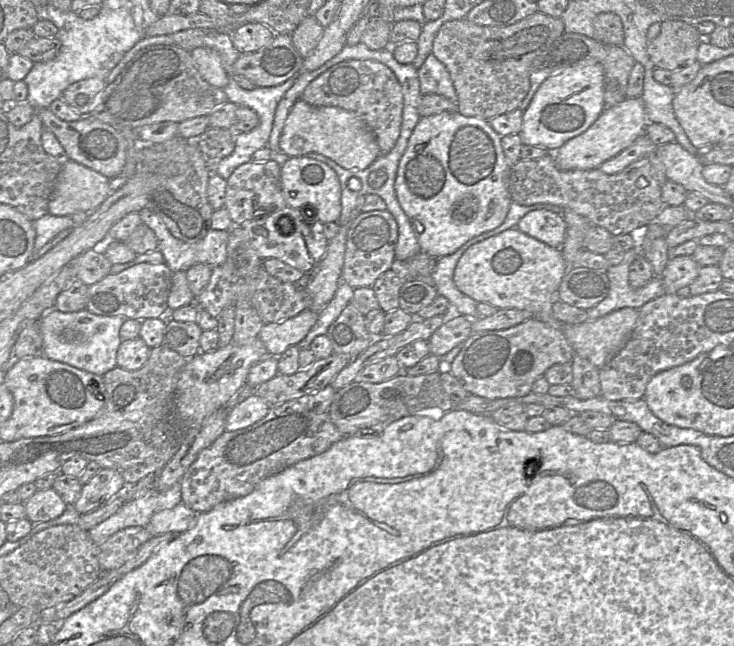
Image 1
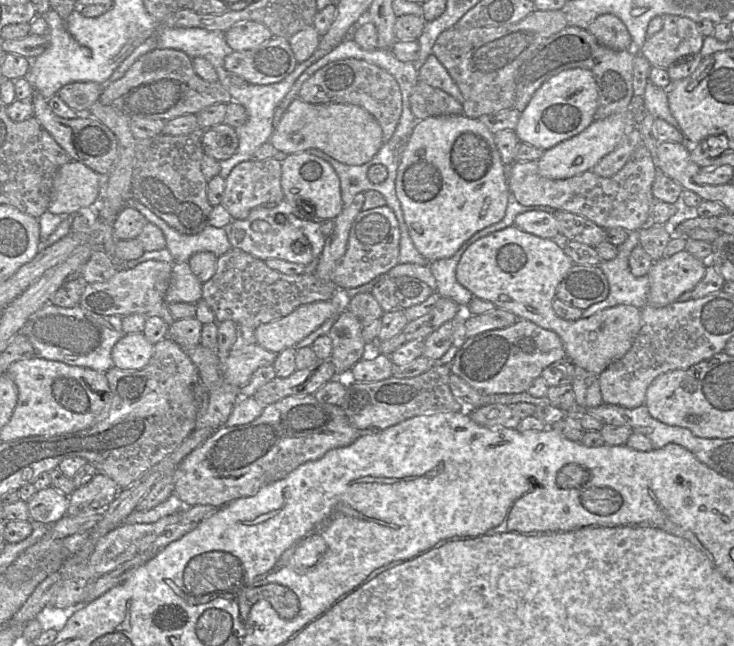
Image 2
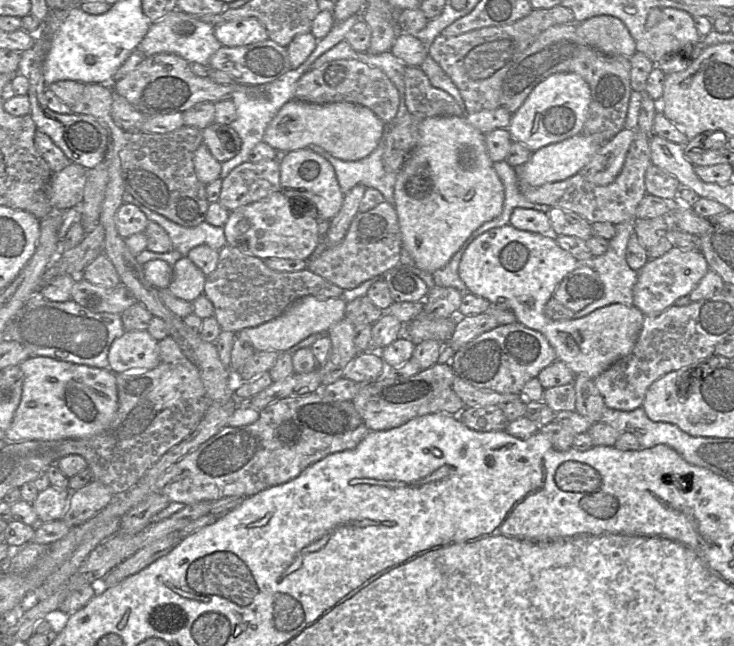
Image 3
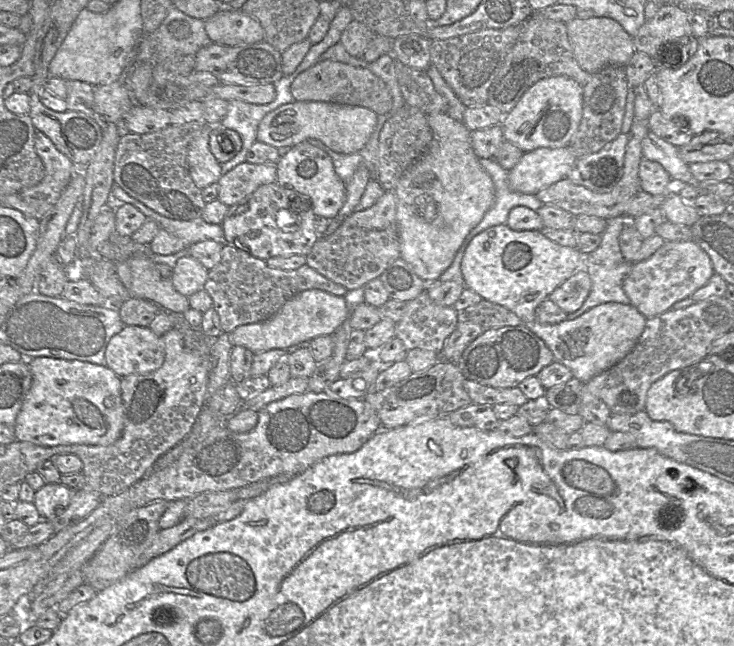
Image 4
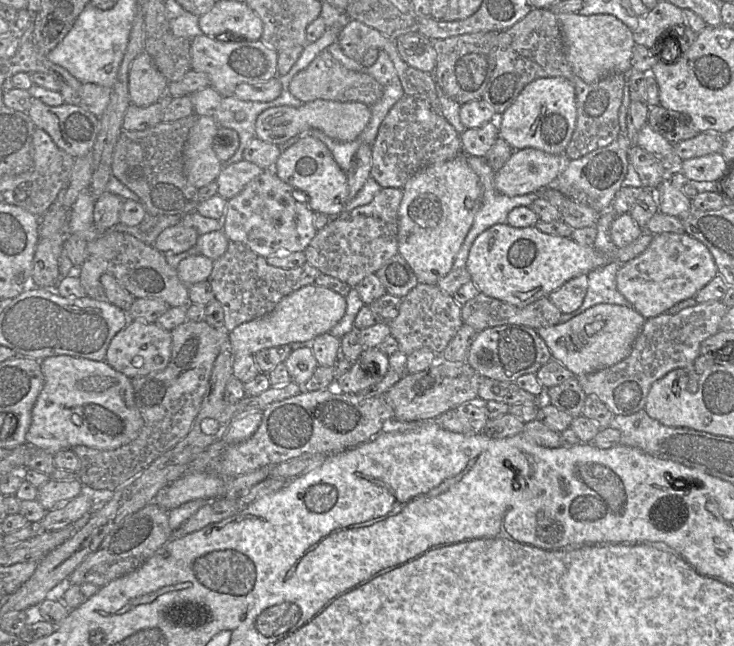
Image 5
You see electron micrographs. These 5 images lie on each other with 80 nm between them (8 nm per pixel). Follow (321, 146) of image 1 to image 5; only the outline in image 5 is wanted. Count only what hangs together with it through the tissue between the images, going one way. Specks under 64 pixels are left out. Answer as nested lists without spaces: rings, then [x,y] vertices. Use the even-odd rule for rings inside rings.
[[[314,100],[300,107],[279,106],[262,112],[256,120],[255,137],[273,145],[280,145],[294,136],[303,136],[312,129],[318,129],[334,140],[350,142],[363,132],[370,118],[370,108],[361,102]]]

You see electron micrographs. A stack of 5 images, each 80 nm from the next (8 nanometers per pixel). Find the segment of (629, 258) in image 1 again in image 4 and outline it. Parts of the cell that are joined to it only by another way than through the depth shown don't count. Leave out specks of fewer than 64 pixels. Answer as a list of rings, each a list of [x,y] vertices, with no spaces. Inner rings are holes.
[[[622,215],[607,220],[607,226],[601,234],[601,243],[598,248],[591,253],[584,255],[583,266],[591,279],[591,291],[584,301],[583,305],[573,313],[567,315],[566,320],[573,320],[584,314],[589,309],[607,302],[617,302],[622,304],[630,304],[623,289],[623,281],[629,275],[633,263],[627,262],[620,251],[619,235],[627,226],[632,225],[634,217]]]

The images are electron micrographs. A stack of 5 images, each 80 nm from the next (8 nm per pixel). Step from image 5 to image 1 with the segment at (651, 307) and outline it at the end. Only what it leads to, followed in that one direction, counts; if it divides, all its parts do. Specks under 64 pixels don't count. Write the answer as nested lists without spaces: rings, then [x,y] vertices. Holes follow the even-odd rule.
[[[678,256],[669,259],[662,275],[665,294],[676,294],[680,288],[689,287],[697,278],[701,266],[692,256]]]

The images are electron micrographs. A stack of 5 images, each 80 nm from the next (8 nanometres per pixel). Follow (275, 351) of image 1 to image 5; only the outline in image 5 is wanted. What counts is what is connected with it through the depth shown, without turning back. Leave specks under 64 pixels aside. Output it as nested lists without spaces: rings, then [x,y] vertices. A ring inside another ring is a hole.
[[[306,286],[281,299],[275,308],[261,318],[245,322],[229,332],[229,343],[235,355],[255,355],[261,350],[297,342],[312,342],[314,338],[328,333],[345,315],[346,300],[338,293],[324,287]]]

